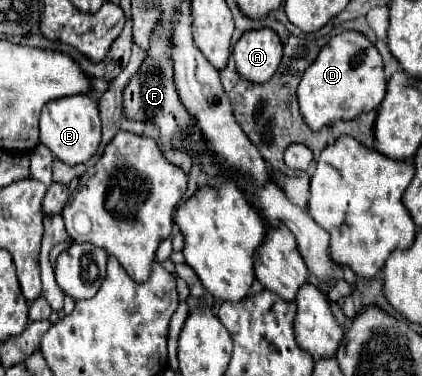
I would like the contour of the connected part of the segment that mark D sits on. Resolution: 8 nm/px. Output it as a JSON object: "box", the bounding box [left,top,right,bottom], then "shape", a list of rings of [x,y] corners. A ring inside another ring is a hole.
{"box":[298,31,386,131],"shape":[[[342,31],[322,47],[316,61],[304,71],[298,85],[300,113],[310,129],[318,131],[338,119],[354,119],[360,113],[378,109],[386,95],[382,55],[376,45],[360,31]]]}

